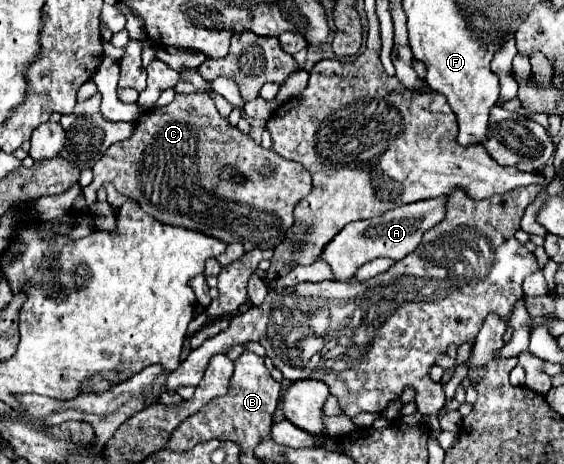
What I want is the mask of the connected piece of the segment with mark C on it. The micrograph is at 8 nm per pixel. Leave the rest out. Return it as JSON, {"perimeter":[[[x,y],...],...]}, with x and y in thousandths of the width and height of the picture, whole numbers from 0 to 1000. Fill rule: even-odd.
{"perimeter":[[[355,198],[312,203],[298,228],[255,241],[238,263],[234,293],[227,302],[199,310],[163,366],[163,397],[145,409],[156,440],[170,431],[170,409],[177,405],[177,397],[199,392],[213,418],[241,431],[266,466],[277,466],[294,483],[330,487],[355,500],[362,496],[365,504],[387,509],[404,526],[426,522],[436,543],[450,534],[486,539],[521,483],[521,444],[553,409],[553,379],[535,353],[507,345],[489,328],[454,310],[440,289],[411,272],[404,254],[390,250],[376,211]],[[397,353],[433,371],[433,379],[440,379],[440,397],[422,401],[387,388],[383,362],[394,362]]]}

